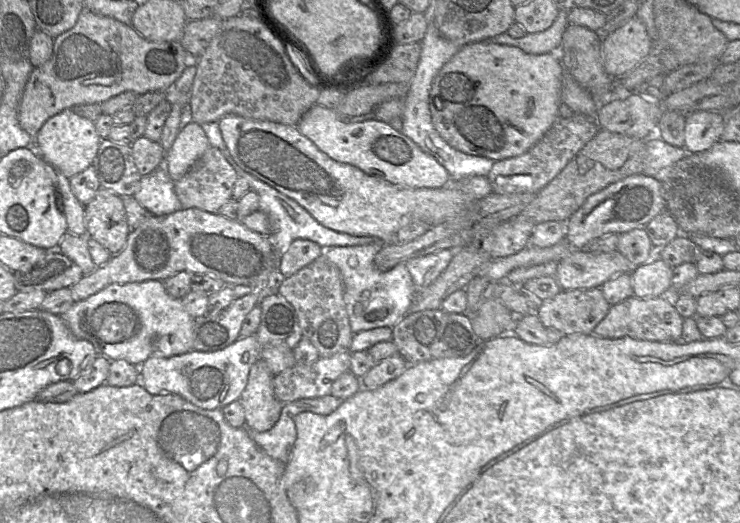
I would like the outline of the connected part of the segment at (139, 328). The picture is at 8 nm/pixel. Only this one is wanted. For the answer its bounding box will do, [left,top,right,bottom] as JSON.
[61,280,194,366]

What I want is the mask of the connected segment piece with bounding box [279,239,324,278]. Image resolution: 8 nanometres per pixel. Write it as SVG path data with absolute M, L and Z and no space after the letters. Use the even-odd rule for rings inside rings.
M294 240L287 251L279 258L279 271L282 277L287 278L309 265L322 255L323 250L320 245L311 240Z

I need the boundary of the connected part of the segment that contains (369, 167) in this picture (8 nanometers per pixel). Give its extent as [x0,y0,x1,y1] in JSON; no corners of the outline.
[297,104,451,188]

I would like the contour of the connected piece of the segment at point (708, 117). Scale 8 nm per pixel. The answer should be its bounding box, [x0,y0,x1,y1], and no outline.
[685,111,724,154]

